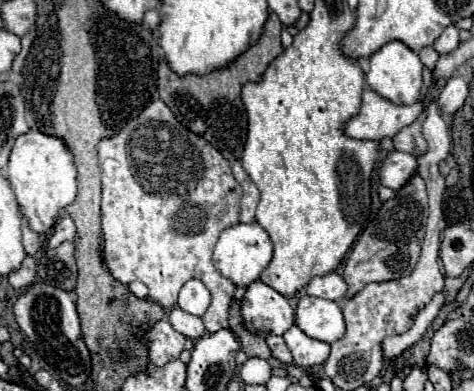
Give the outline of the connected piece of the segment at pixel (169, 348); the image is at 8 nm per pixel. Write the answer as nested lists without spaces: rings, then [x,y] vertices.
[[[168,320],[156,322],[148,332],[142,332],[142,336],[148,340],[150,360],[154,366],[166,366],[166,362],[180,358],[186,342],[186,336],[176,332]]]

